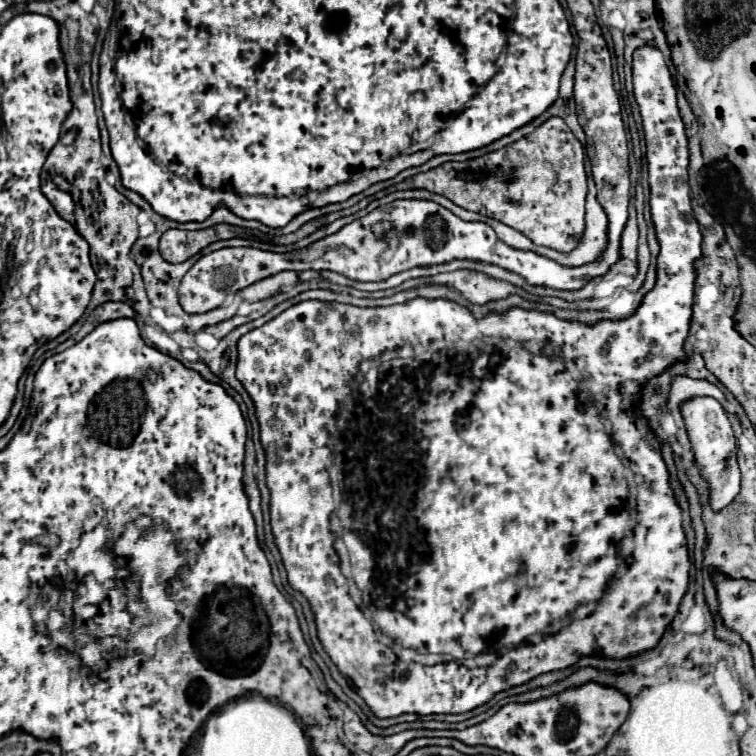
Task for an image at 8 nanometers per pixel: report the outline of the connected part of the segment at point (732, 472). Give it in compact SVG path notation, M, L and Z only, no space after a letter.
M693 398L681 406L681 414L685 418L687 432L693 444L695 462L701 468L705 480L711 484L711 506L713 510L725 508L739 494L737 444L727 414L715 398Z

